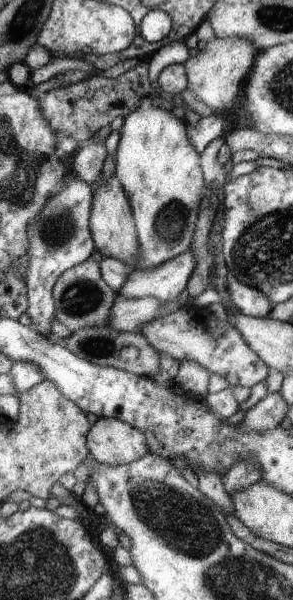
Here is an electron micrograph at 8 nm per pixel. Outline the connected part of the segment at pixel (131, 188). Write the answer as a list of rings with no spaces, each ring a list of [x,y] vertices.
[[[144,98],[137,109],[123,119],[118,133],[120,138],[115,155],[115,173],[129,195],[141,241],[141,262],[136,269],[147,270],[190,251],[193,246],[196,221],[207,187],[202,171],[202,156],[191,140],[185,120],[174,117],[171,110],[156,107],[151,98]]]

